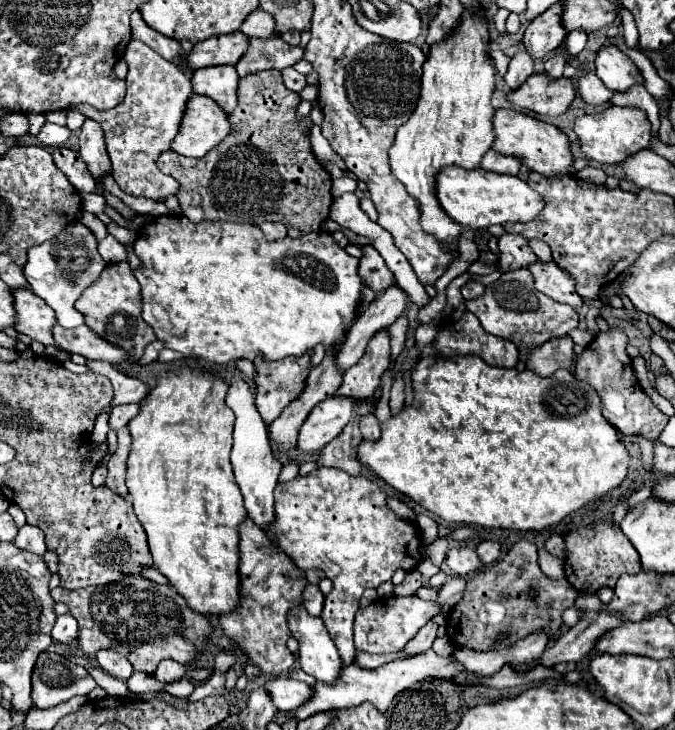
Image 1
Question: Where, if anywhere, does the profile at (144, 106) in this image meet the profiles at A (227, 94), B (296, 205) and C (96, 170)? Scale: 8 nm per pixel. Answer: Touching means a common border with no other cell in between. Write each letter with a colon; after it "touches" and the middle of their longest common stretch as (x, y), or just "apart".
A: touches (191, 84)
B: touches (166, 174)
C: touches (104, 141)

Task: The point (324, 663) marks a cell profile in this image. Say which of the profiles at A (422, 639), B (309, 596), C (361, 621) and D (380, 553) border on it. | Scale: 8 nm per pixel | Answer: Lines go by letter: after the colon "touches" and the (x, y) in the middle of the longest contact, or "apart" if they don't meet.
A: apart
B: touches (309, 612)
C: apart
D: touches (332, 640)

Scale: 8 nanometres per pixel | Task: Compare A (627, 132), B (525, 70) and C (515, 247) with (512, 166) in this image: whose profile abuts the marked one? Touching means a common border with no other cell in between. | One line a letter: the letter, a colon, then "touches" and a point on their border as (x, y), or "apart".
A: apart
B: apart
C: apart

